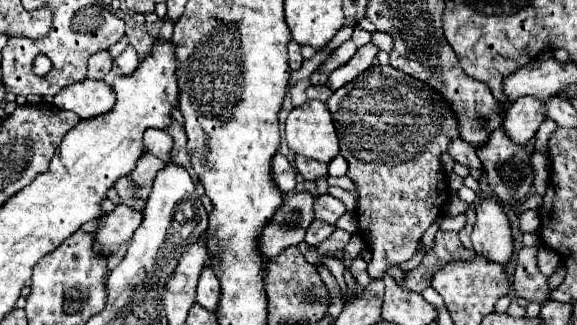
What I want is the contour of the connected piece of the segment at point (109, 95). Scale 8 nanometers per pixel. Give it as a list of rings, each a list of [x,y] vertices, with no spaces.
[[[85,79],[81,83],[73,83],[65,87],[61,93],[53,97],[53,103],[59,109],[77,113],[81,119],[91,119],[105,115],[113,109],[115,93],[105,81]]]

